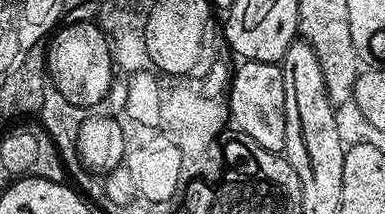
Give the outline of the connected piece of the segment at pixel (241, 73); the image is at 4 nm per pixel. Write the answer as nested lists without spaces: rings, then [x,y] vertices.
[[[243,60],[238,70],[233,70],[228,85],[228,117],[233,128],[244,135],[252,135],[260,147],[273,153],[282,153],[286,148],[286,104],[284,103],[284,75],[281,64],[272,61]]]

